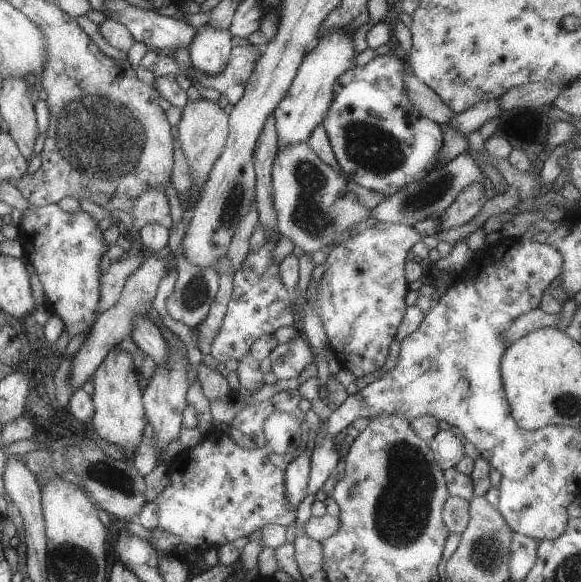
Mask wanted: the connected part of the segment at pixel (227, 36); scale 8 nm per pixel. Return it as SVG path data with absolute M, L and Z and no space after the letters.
M205 25L197 29L192 45L188 45L192 65L198 71L210 75L226 69L232 51L232 34Z

